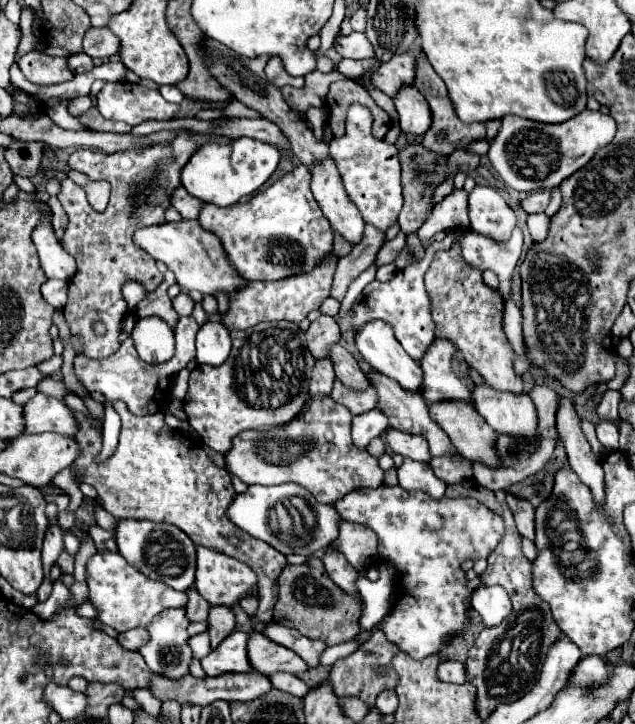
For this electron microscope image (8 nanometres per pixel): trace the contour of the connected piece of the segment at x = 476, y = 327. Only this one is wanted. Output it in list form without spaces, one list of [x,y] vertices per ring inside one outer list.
[[[454,245],[450,251],[436,253],[436,259],[426,271],[426,291],[432,301],[436,337],[450,339],[460,349],[466,363],[476,369],[492,389],[520,395],[522,377],[512,369],[514,351],[502,331],[504,299],[496,289],[490,289],[482,281],[480,271],[472,271],[472,267],[464,267],[464,263],[460,263],[460,247]]]

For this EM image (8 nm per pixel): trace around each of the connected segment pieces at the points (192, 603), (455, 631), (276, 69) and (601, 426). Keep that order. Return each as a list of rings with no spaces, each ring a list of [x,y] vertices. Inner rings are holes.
[[[192,587],[188,589],[188,605],[186,605],[186,615],[190,621],[200,621],[200,619],[208,619],[208,611],[210,605],[206,599],[200,597],[200,593]]]
[[[380,485],[376,489],[352,491],[346,497],[342,497],[334,507],[342,519],[370,527],[378,535],[378,559],[396,569],[398,593],[390,617],[386,617],[378,625],[386,639],[412,659],[426,659],[430,655],[436,655],[448,641],[460,637],[468,623],[473,592],[466,585],[465,572],[461,568],[462,561],[476,561],[488,557],[496,547],[494,541],[500,541],[504,535],[504,521],[498,515],[492,515],[492,511],[488,511],[488,507],[484,507],[476,499],[432,499],[424,491],[406,491],[400,485]]]
[[[270,57],[266,63],[266,77],[270,83],[274,83],[276,87],[284,87],[284,85],[292,85],[292,87],[304,87],[304,79],[296,79],[292,75],[284,73],[284,67],[280,63],[280,59]]]
[[[600,421],[596,425],[596,435],[600,439],[600,443],[608,449],[608,451],[616,451],[618,449],[618,425],[612,421]]]

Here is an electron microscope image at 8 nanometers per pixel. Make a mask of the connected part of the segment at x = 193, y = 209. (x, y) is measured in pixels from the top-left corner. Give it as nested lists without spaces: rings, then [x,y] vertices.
[[[184,187],[176,189],[174,191],[174,197],[172,197],[172,205],[176,207],[176,211],[184,217],[184,219],[198,219],[200,215],[200,209],[202,209],[202,201],[188,195],[188,191]]]

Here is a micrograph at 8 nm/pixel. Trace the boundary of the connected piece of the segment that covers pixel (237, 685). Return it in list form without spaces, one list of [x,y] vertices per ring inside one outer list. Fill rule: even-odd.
[[[252,671],[252,673],[240,673],[240,675],[220,675],[220,677],[206,677],[206,679],[196,679],[192,675],[188,675],[188,679],[180,679],[176,683],[172,683],[170,679],[160,679],[160,675],[152,675],[150,677],[150,693],[160,701],[168,701],[174,699],[180,705],[198,705],[198,707],[206,707],[212,705],[218,699],[224,701],[254,701],[262,695],[266,695],[268,691],[272,691],[272,683],[266,675]]]

